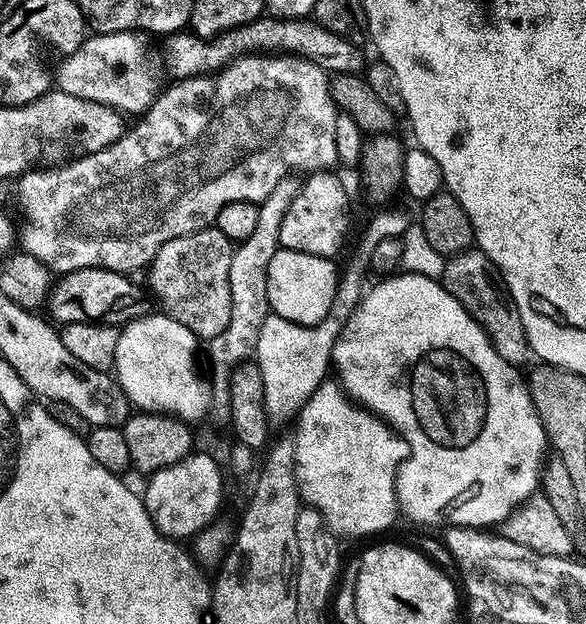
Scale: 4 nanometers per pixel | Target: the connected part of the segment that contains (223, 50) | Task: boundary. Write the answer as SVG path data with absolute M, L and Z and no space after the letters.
M261 18L232 28L220 36L205 38L197 36L188 30L163 37L164 45L160 48L160 60L164 63L164 72L169 81L185 80L191 76L215 74L221 68L228 67L241 56L253 54L287 54L301 56L314 62L329 74L337 72L359 73L365 67L361 45L351 44L346 38L334 34L317 24L315 19L273 19Z

